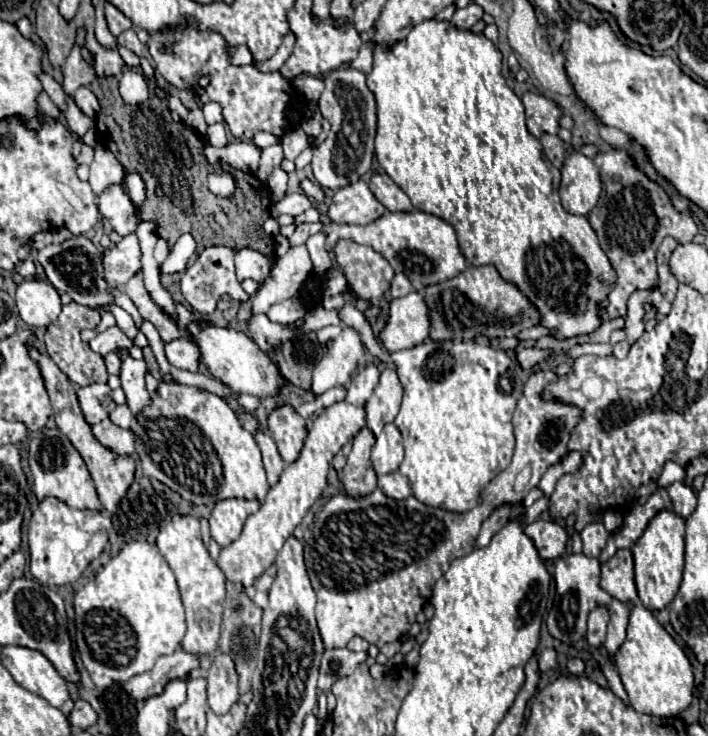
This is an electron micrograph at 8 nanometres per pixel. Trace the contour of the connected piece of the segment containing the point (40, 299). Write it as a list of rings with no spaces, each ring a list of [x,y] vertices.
[[[28,278],[16,290],[16,306],[30,328],[40,328],[58,318],[62,302],[50,282]]]

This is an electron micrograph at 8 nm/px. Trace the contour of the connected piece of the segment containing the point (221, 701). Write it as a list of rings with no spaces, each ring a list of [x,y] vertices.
[[[216,654],[208,670],[208,704],[214,714],[226,714],[238,702],[238,672],[228,654]]]

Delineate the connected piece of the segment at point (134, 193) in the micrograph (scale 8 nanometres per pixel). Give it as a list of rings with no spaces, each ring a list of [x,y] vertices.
[[[138,172],[126,174],[126,178],[124,178],[124,186],[126,186],[130,198],[134,200],[134,204],[140,206],[140,204],[144,202],[144,198],[146,198],[146,186],[144,186],[140,174],[138,174]]]

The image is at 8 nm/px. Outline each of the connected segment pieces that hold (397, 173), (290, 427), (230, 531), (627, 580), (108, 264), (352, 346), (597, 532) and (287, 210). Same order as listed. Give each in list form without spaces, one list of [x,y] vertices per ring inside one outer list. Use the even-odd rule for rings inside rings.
[[[430,18],[418,24],[416,28],[412,28],[410,34],[404,40],[394,42],[394,46],[374,44],[374,64],[372,64],[372,72],[366,76],[366,84],[376,96],[376,106],[378,106],[378,134],[376,134],[378,164],[410,196],[414,208],[440,216],[442,220],[452,224],[458,234],[458,242],[466,260],[474,266],[494,264],[504,280],[516,284],[532,300],[532,304],[536,304],[536,308],[542,314],[542,326],[556,328],[558,338],[572,338],[578,334],[594,332],[602,324],[602,320],[596,316],[596,304],[600,304],[600,296],[604,296],[604,280],[612,280],[612,268],[608,268],[608,258],[604,256],[604,250],[600,248],[596,232],[592,230],[588,218],[568,214],[562,208],[558,196],[560,170],[552,166],[552,162],[544,156],[540,140],[534,138],[526,128],[524,104],[512,92],[512,88],[508,88],[506,78],[502,76],[502,52],[482,32],[460,30],[452,26],[450,20]]]
[[[282,406],[282,408],[276,408],[268,416],[268,428],[276,440],[276,446],[278,446],[282,460],[286,464],[292,464],[300,456],[306,434],[308,434],[306,420],[300,418],[294,412],[294,408]]]
[[[222,500],[214,506],[208,522],[210,522],[210,534],[212,538],[224,548],[230,542],[234,542],[248,516],[256,514],[260,504],[256,500]]]
[[[618,550],[608,562],[602,564],[600,588],[620,602],[634,604],[638,600],[634,584],[634,562],[630,550]]]
[[[126,236],[118,244],[106,250],[106,258],[102,258],[104,266],[104,280],[110,288],[124,288],[124,284],[142,268],[140,264],[140,246],[138,238]]]
[[[344,326],[340,336],[328,346],[324,358],[314,368],[312,392],[324,394],[334,386],[344,386],[350,382],[352,372],[358,366],[358,360],[364,356],[364,344],[358,332],[350,326]]]
[[[590,522],[584,530],[582,530],[582,542],[584,542],[584,554],[586,556],[598,556],[600,550],[604,548],[606,540],[608,540],[608,530],[604,528],[602,522]]]
[[[286,192],[284,198],[280,198],[278,202],[274,202],[271,207],[271,216],[278,218],[282,214],[289,214],[293,217],[303,214],[310,208],[310,200],[306,194],[292,194]]]

